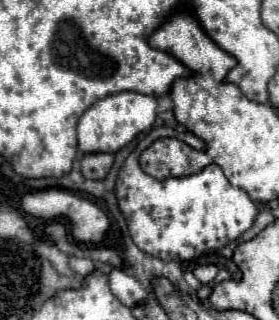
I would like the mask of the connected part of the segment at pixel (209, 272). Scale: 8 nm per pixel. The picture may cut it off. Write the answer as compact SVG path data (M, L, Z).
M198 265L192 273L194 273L194 277L196 277L200 283L210 283L210 281L216 277L218 267L216 267L216 265Z

